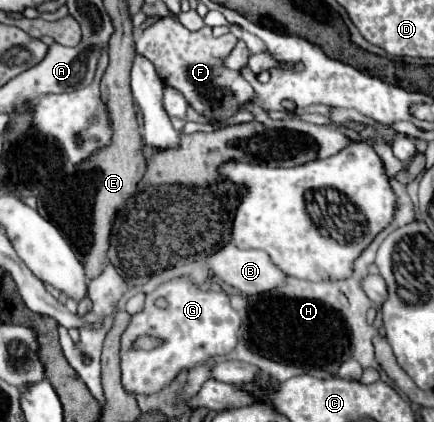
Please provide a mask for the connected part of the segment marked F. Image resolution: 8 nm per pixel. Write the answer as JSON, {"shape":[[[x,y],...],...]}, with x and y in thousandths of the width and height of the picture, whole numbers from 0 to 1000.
{"shape":[[[366,43],[329,71],[329,109],[316,109],[316,128],[339,137],[357,156],[376,199],[417,218],[454,270],[500,303],[514,303],[537,270],[588,232],[583,204],[551,175],[551,166],[528,166],[514,152],[541,104],[546,90],[537,81],[500,90],[482,62],[440,76],[399,43]]]}

